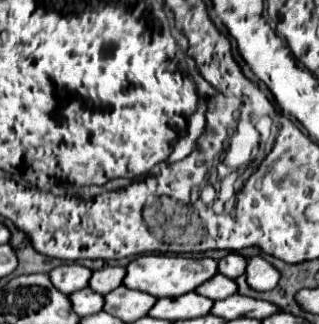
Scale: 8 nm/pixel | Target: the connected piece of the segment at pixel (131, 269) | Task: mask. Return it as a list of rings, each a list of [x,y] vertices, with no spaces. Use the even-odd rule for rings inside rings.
[[[140,255],[126,267],[126,279],[124,285],[130,289],[138,289],[144,293],[150,293],[154,297],[178,297],[188,291],[194,291],[204,281],[212,279],[218,273],[218,261],[210,257],[194,259],[194,257],[182,257],[182,255]]]

